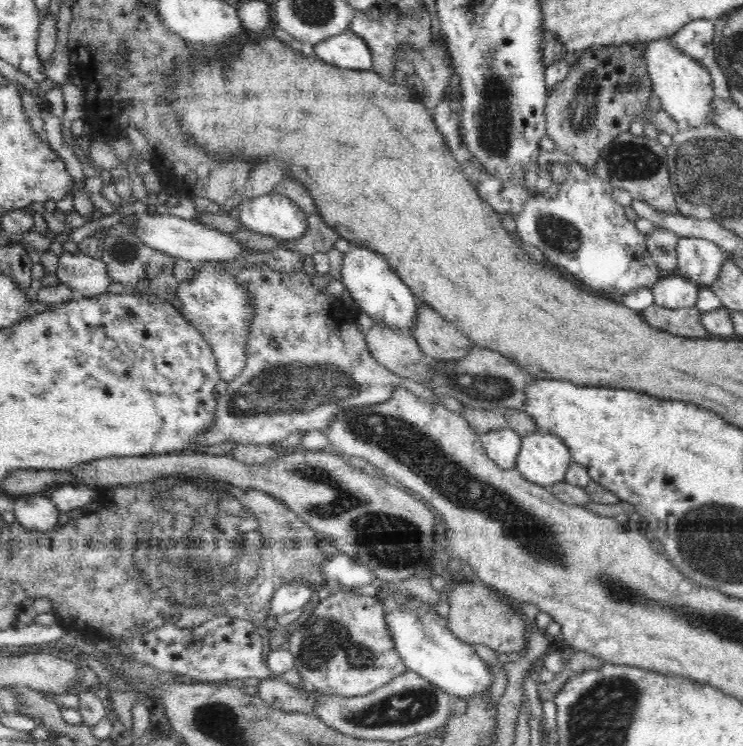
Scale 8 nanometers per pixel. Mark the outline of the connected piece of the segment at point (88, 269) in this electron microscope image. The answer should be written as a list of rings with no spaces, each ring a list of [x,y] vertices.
[[[63,253],[56,273],[59,282],[69,286],[77,297],[95,297],[106,293],[111,278],[101,259],[82,253]]]

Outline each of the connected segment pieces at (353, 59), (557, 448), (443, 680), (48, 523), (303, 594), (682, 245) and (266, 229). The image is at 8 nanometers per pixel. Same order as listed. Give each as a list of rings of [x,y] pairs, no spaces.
[[[351,30],[313,45],[315,56],[326,64],[350,70],[372,71],[372,55],[363,38]]]
[[[539,429],[523,438],[515,469],[531,483],[548,487],[564,481],[572,463],[570,449],[560,436]]]
[[[407,590],[381,601],[385,606],[390,636],[407,669],[455,698],[467,699],[490,692],[495,680],[491,668],[480,659],[471,644],[466,644],[454,636],[448,628],[447,617],[439,616],[432,605],[420,601]]]
[[[40,494],[15,498],[12,511],[17,522],[24,528],[37,531],[53,529],[58,522],[58,514],[61,513],[52,499]]]
[[[294,580],[282,584],[272,595],[270,601],[270,616],[280,618],[292,610],[304,607],[308,600],[312,599],[312,593],[318,587],[312,584],[304,584],[301,580]]]
[[[680,237],[676,251],[675,273],[703,287],[711,286],[727,261],[717,244],[702,238]]]
[[[272,192],[243,201],[236,206],[243,229],[270,236],[282,242],[300,240],[308,231],[307,215],[294,201]]]

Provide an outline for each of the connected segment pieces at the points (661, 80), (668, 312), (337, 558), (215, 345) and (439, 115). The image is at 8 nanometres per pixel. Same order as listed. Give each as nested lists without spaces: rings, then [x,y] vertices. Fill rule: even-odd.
[[[668,39],[648,44],[645,52],[647,69],[653,84],[653,93],[664,109],[681,128],[713,124],[709,114],[713,111],[713,80],[711,72],[696,59],[676,49]]]
[[[654,304],[640,313],[646,323],[654,329],[686,339],[710,339],[710,333],[699,321],[702,312],[695,306],[671,309]]]
[[[340,552],[326,559],[321,564],[321,571],[326,582],[336,580],[343,589],[362,587],[375,579],[374,573],[365,564]]]
[[[200,261],[190,280],[178,282],[175,291],[182,303],[182,316],[208,340],[217,358],[218,372],[224,382],[232,382],[246,366],[245,342],[252,324],[253,304],[249,292],[237,281],[236,273],[230,274],[217,262]]]
[[[442,101],[433,109],[433,119],[438,132],[443,136],[447,147],[452,151],[456,162],[470,181],[470,184],[479,196],[496,213],[501,216],[512,215],[516,221],[516,239],[521,242],[534,245],[545,253],[551,265],[560,266],[567,270],[576,280],[580,280],[584,286],[592,288],[592,294],[624,294],[634,288],[652,288],[663,276],[667,274],[658,269],[658,265],[649,257],[646,246],[646,235],[641,234],[626,217],[624,208],[617,204],[612,198],[613,189],[610,183],[602,180],[596,173],[584,170],[584,167],[577,162],[568,165],[569,176],[564,183],[556,183],[552,179],[549,169],[541,169],[536,159],[525,166],[525,175],[515,183],[508,183],[496,176],[486,173],[482,169],[482,163],[476,160],[470,149],[464,143],[464,137],[460,133],[460,117],[450,109],[448,101]]]

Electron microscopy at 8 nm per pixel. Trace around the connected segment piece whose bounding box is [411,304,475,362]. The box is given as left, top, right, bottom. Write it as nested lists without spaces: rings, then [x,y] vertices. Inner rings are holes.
[[[420,304],[411,336],[428,357],[442,362],[462,360],[475,343],[429,305]]]

